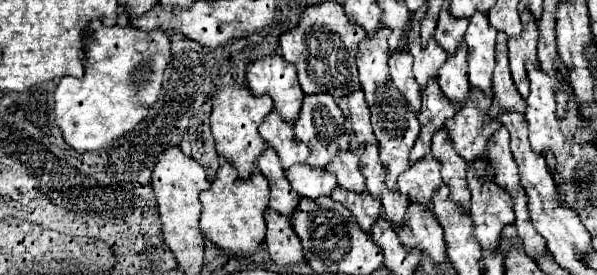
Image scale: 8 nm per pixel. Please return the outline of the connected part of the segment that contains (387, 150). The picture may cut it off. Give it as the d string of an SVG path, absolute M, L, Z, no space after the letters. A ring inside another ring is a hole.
M388 82L384 88L378 90L376 102L370 108L372 112L372 126L374 134L378 138L378 148L380 148L380 160L386 168L386 186L390 190L396 190L396 178L410 168L410 150L418 138L420 124L418 118L408 110L408 104L404 104L404 98L396 90L392 82Z

